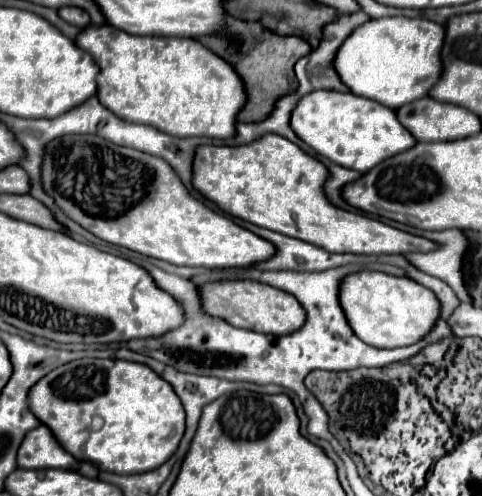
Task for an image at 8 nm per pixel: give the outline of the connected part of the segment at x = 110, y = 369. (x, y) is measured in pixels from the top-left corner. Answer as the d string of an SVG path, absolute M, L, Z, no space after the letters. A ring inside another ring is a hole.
M102 358L72 360L48 372L48 376L28 392L28 408L32 408L40 422L52 430L54 438L66 452L70 452L80 462L92 462L100 470L114 474L148 472L162 466L180 444L186 418L172 386L168 386L168 382L164 382L156 372L152 372L152 368L128 360ZM94 416L100 416L104 420L104 426L100 430L90 428Z

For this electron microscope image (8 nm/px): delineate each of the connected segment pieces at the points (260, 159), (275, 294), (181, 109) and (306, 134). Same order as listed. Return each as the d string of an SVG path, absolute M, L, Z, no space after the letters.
M266 134L242 146L198 146L192 170L192 186L222 212L284 236L312 242L328 252L406 254L436 248L436 244L426 238L392 228L370 216L332 206L322 190L328 178L324 164L276 134Z
M218 280L218 282L200 284L198 288L200 288L200 302L204 314L222 318L236 328L284 336L298 330L306 320L304 308L292 294L256 280Z
M108 24L104 26L88 26L76 36L76 46L92 54L94 62L98 64L98 92L96 96L108 110L112 110L116 116L156 126L158 130L164 130L166 134L188 138L188 136L206 136L206 138L230 138L234 136L234 124L236 114L244 106L246 94L244 84L224 62L220 56L216 56L212 50L202 46L198 40L192 38L140 38L132 34L124 34L122 30L116 30Z
M314 90L312 94L306 94L296 104L296 110L292 110L290 126L294 134L320 156L344 168L358 170L360 174L416 144L414 136L396 120L394 110L352 92Z

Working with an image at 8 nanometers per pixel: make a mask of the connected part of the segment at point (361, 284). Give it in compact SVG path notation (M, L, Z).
M376 270L348 274L340 284L340 306L356 336L376 348L398 348L418 342L440 316L440 302L432 290L406 276L390 276Z

